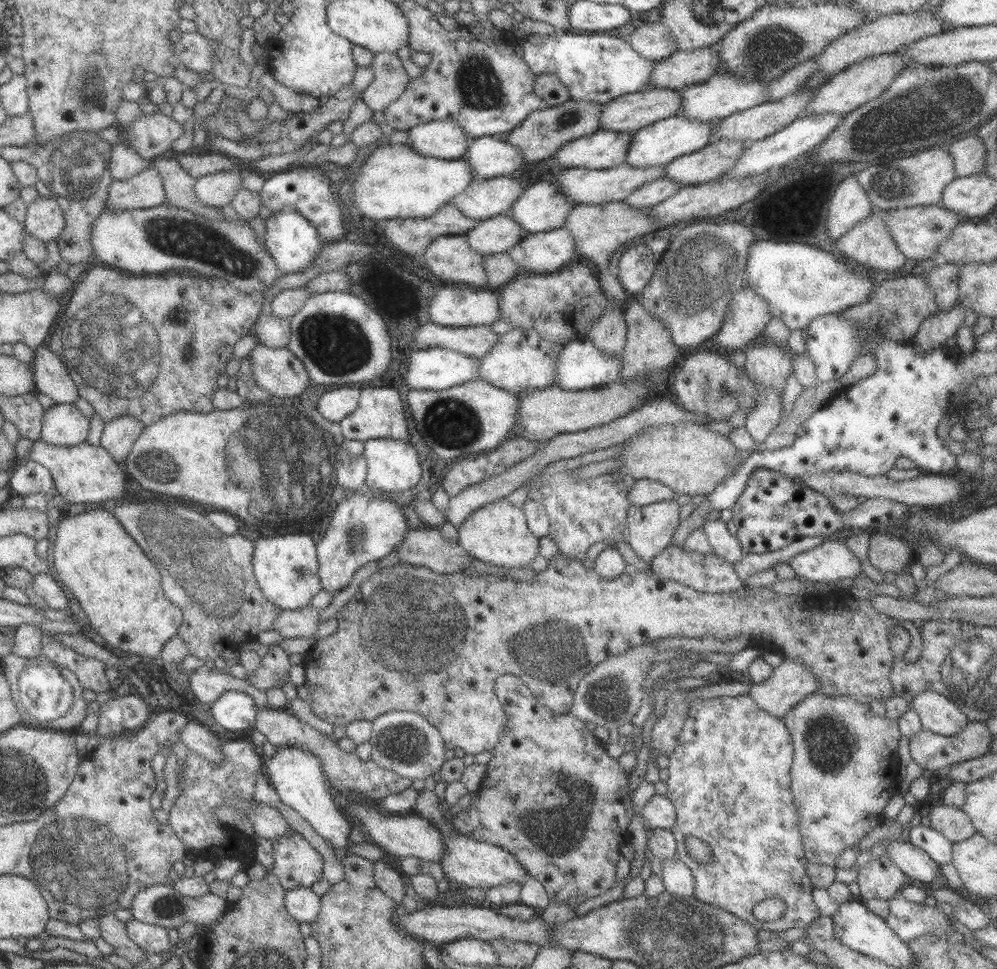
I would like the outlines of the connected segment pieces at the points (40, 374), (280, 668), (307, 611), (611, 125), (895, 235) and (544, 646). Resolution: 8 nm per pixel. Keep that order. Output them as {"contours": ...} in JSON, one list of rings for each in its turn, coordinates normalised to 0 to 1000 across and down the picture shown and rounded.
{"contours":[[[[43,355],[33,358],[32,362],[31,379],[34,381],[34,397],[38,405],[47,408],[55,417],[74,417],[79,409],[62,370]]],[[[275,665],[270,667],[269,673],[261,679],[260,689],[252,698],[247,698],[246,702],[264,713],[272,709],[282,709],[286,704],[290,704],[291,687],[290,676]]],[[[310,624],[296,630],[282,628],[279,634],[271,650],[276,651],[283,659],[316,659],[320,646],[320,631]]],[[[648,89],[645,93],[629,96],[603,109],[603,121],[601,121],[601,133],[617,136],[639,135],[659,124],[672,122],[683,117],[683,98],[681,94],[672,91]]],[[[944,212],[890,217],[890,219],[890,235],[900,256],[911,270],[912,268],[914,268],[914,270],[926,270],[932,266],[935,261],[938,262],[942,253],[949,246],[952,246],[953,239],[962,230],[970,226],[966,222],[946,215]]],[[[558,571],[554,577],[550,578],[549,584],[545,589],[541,589],[532,600],[519,600],[513,595],[507,596],[505,593],[467,593],[464,590],[452,592],[442,592],[434,590],[426,585],[415,582],[399,581],[390,585],[379,586],[360,603],[360,619],[352,617],[348,623],[337,633],[338,652],[324,659],[316,660],[313,668],[306,674],[305,689],[307,708],[312,721],[310,728],[315,739],[326,743],[330,747],[345,750],[353,743],[373,744],[378,739],[388,734],[408,734],[416,735],[423,739],[432,747],[442,759],[444,771],[446,773],[461,772],[465,778],[476,779],[484,775],[491,775],[507,755],[508,737],[501,729],[499,720],[495,715],[495,703],[502,698],[511,696],[522,701],[532,712],[542,728],[547,728],[553,735],[561,737],[571,735],[577,711],[580,704],[587,696],[591,695],[597,685],[603,684],[610,678],[627,675],[641,665],[653,663],[657,659],[669,659],[670,657],[701,658],[701,656],[711,656],[711,658],[721,658],[721,660],[733,660],[737,657],[748,659],[749,666],[767,668],[773,673],[783,675],[784,679],[791,681],[801,681],[805,689],[809,689],[821,707],[821,714],[827,717],[851,718],[862,727],[872,727],[876,722],[884,723],[886,727],[892,718],[896,718],[897,712],[892,703],[892,696],[896,688],[896,675],[892,671],[892,650],[898,646],[905,645],[911,649],[913,656],[918,654],[918,647],[915,642],[902,642],[900,639],[878,633],[872,619],[857,618],[852,613],[849,605],[848,609],[838,608],[830,614],[807,613],[803,617],[797,615],[787,615],[777,613],[772,607],[751,607],[752,614],[734,617],[729,612],[709,613],[699,611],[689,607],[676,599],[665,599],[654,589],[629,588],[618,595],[605,596],[600,593],[595,586],[588,586],[584,579],[567,574],[565,571]]]]}

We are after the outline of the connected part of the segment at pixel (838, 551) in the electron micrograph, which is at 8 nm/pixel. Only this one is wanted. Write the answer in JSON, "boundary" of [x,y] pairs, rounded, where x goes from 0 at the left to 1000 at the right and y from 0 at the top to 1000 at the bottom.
{"boundary":[[[830,556],[817,566],[798,572],[789,582],[798,594],[823,603],[839,600],[845,605],[864,589],[864,579],[847,559]]]}

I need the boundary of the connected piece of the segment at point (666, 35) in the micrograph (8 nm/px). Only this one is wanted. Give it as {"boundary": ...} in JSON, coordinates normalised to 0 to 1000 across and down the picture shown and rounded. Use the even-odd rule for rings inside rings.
{"boundary":[[[663,22],[649,23],[626,36],[637,54],[656,64],[669,60],[679,51],[678,41]]]}

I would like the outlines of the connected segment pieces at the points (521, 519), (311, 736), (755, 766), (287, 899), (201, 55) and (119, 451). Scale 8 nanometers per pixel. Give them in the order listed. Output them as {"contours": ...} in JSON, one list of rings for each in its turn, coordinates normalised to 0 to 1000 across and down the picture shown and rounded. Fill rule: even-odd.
{"contours":[[[[498,515],[471,528],[457,544],[457,559],[474,576],[496,584],[523,586],[532,584],[540,572],[541,558],[531,549],[523,522],[517,522],[509,515]]],[[[268,729],[257,733],[257,740],[254,753],[262,756],[267,766],[277,771],[304,772],[308,776],[314,777],[322,788],[322,794],[328,801],[328,807],[334,816],[342,817],[346,821],[366,819],[368,824],[381,824],[392,818],[399,818],[401,815],[411,811],[413,805],[396,799],[393,795],[382,793],[372,782],[370,784],[360,784],[356,777],[344,777],[339,771],[338,764],[321,757],[312,751],[308,746],[304,746],[288,732],[272,732]]],[[[737,717],[728,719],[717,719],[713,721],[697,721],[692,727],[689,741],[685,747],[685,752],[679,763],[679,771],[669,781],[670,784],[670,804],[667,806],[668,818],[666,822],[671,826],[676,834],[676,849],[672,852],[672,858],[678,869],[677,883],[687,891],[687,894],[693,898],[696,907],[695,925],[713,935],[723,937],[727,941],[738,945],[739,947],[752,954],[757,960],[771,960],[778,962],[791,960],[791,958],[807,958],[814,949],[822,946],[821,938],[816,935],[813,930],[813,918],[815,914],[809,904],[808,885],[806,884],[806,875],[804,863],[799,857],[799,836],[795,830],[795,821],[791,817],[791,791],[793,791],[793,782],[795,782],[795,772],[793,772],[793,762],[789,755],[789,751],[784,741],[774,738],[772,735],[765,733],[759,729],[759,725],[751,717]],[[696,863],[706,869],[712,877],[714,889],[701,890],[690,880],[687,873],[687,866]],[[767,927],[780,927],[787,932],[787,941],[781,949],[775,951],[763,951],[754,944],[754,937],[759,930],[767,929]]],[[[304,914],[285,918],[285,936],[300,951],[314,951],[321,938],[321,925]]],[[[183,29],[183,36],[178,44],[173,43],[178,62],[197,75],[211,74],[214,68],[217,43],[200,33],[188,34]]],[[[134,429],[115,430],[104,437],[99,459],[112,471],[114,476],[121,479],[143,441],[141,434]]]]}

